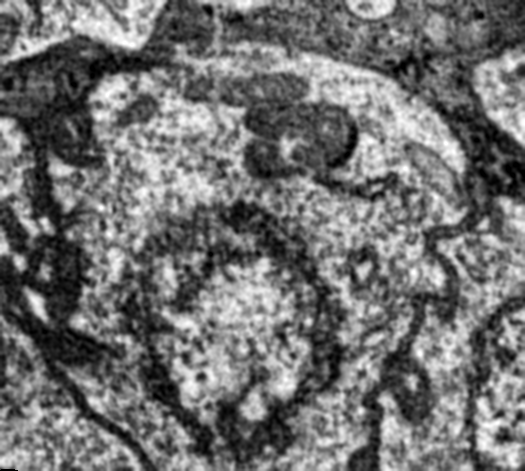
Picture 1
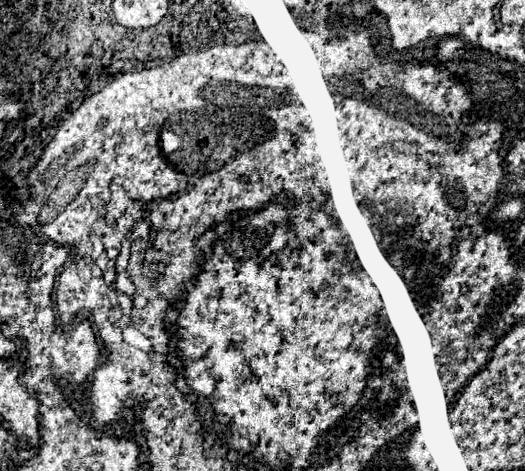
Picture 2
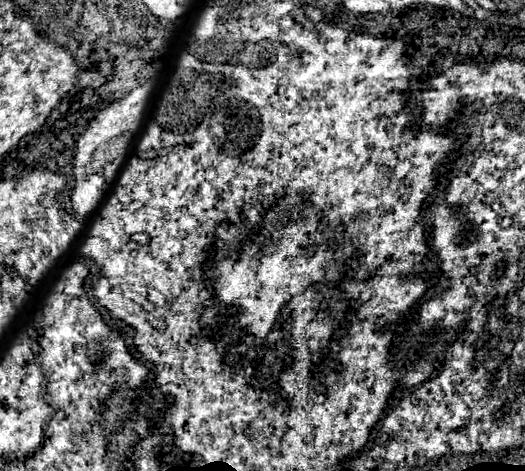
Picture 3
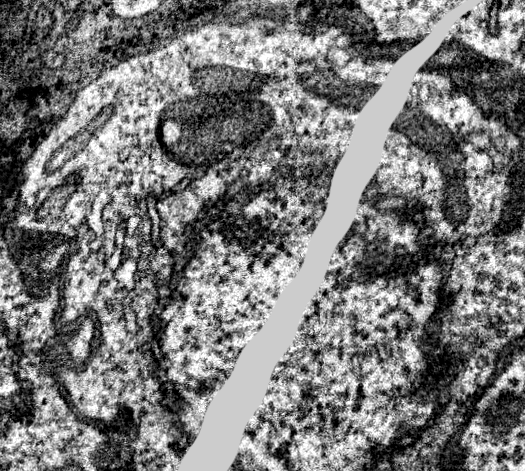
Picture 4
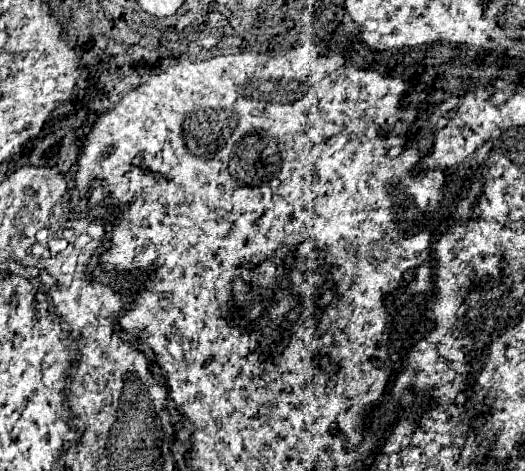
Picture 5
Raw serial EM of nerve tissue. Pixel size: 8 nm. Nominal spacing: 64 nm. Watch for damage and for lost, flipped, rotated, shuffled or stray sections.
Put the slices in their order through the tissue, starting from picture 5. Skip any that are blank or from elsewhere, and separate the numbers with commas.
5, 3, 1, 2, 4

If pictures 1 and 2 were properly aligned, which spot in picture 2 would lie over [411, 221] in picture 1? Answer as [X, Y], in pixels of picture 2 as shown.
[100, 227]

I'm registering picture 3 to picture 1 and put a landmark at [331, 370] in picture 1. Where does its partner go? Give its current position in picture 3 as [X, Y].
[182, 341]

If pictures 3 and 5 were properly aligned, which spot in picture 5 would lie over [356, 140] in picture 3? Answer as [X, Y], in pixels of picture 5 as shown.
[374, 176]

